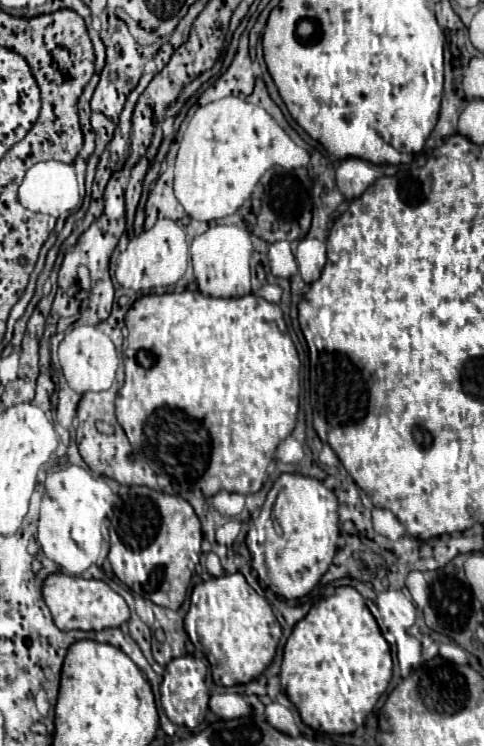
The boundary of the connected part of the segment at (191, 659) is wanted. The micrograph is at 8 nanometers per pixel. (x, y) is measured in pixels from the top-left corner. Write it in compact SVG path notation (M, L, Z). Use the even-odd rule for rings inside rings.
M193 655L173 659L165 667L163 683L161 683L161 705L163 705L167 717L173 723L187 725L187 727L197 727L205 719L210 698L209 688L205 683L207 673L208 665L206 661Z

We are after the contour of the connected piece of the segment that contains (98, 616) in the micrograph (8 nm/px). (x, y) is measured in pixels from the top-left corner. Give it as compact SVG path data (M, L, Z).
M53 573L43 583L43 601L51 611L55 625L61 631L81 629L81 631L101 631L107 627L121 627L129 619L129 607L125 599L115 593L105 581L83 579L65 573Z

